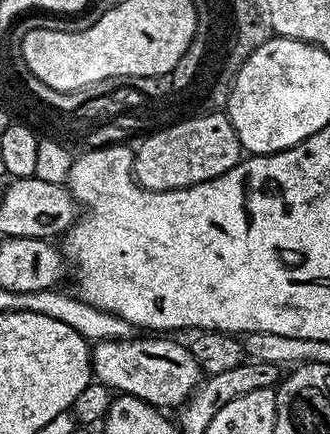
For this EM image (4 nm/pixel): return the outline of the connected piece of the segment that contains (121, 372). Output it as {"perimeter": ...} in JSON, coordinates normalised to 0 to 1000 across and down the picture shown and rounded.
{"perimeter":[[[409,772],[370,786],[294,786],[276,806],[276,857],[297,885],[361,910],[412,915],[497,947],[527,945],[567,922],[567,912],[603,887],[609,853],[576,802],[542,786],[515,786],[506,772]]]}

